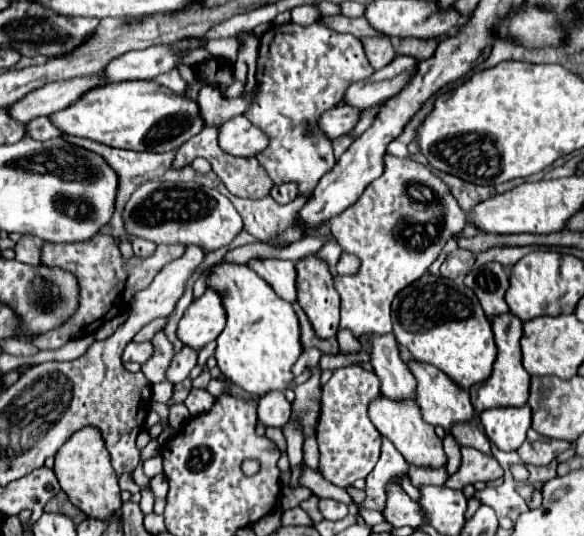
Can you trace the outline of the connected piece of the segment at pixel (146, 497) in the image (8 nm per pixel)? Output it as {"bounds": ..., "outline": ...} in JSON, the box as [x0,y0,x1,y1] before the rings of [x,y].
{"bounds":[141,487,155,515],"outline":[[[141,487],[141,511],[145,515],[153,511],[153,501],[155,501],[155,495],[153,495],[151,487]]]}

